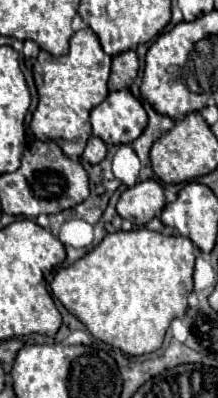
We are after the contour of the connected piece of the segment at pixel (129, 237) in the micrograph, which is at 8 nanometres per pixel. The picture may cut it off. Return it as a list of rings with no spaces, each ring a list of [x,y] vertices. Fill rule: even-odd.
[[[147,228],[129,232],[119,230],[107,234],[91,252],[71,266],[59,268],[51,282],[51,290],[97,340],[107,342],[129,356],[141,356],[161,348],[171,320],[185,314],[187,298],[193,292],[193,262],[193,242],[185,236],[165,236]]]

